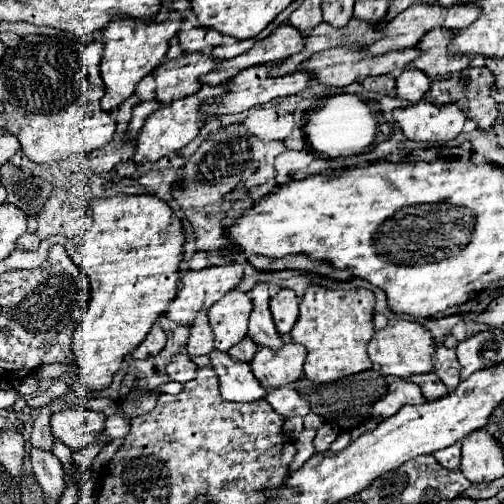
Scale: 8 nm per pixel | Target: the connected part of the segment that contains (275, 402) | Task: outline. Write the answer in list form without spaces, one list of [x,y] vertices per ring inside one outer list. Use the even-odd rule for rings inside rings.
[[[282,386],[278,390],[268,390],[268,398],[266,400],[284,418],[306,416],[310,412],[308,404],[300,398],[300,394],[292,386]]]

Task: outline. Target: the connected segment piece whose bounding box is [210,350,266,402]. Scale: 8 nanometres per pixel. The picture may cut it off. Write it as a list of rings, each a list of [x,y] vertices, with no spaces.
[[[214,350],[210,354],[212,368],[220,378],[220,392],[228,402],[254,402],[266,398],[266,390],[254,380],[248,364],[232,360],[226,352]]]

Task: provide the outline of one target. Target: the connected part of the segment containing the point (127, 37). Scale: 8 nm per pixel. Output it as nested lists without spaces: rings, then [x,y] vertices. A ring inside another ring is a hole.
[[[168,10],[166,20],[150,20],[150,22],[140,22],[140,20],[128,20],[128,18],[118,18],[112,20],[106,30],[102,32],[104,36],[104,54],[100,62],[100,76],[106,86],[106,94],[100,102],[102,110],[110,112],[118,108],[128,96],[132,96],[136,84],[148,76],[160,60],[166,56],[170,40],[180,32],[182,18],[178,12]]]

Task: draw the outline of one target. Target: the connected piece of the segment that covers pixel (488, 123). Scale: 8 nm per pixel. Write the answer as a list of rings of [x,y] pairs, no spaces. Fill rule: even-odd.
[[[466,68],[458,78],[446,78],[432,82],[432,88],[426,96],[432,104],[458,104],[462,112],[466,112],[466,118],[474,120],[480,130],[490,130],[494,126],[494,120],[498,118],[498,104],[492,98],[494,90],[494,76],[488,68]]]

